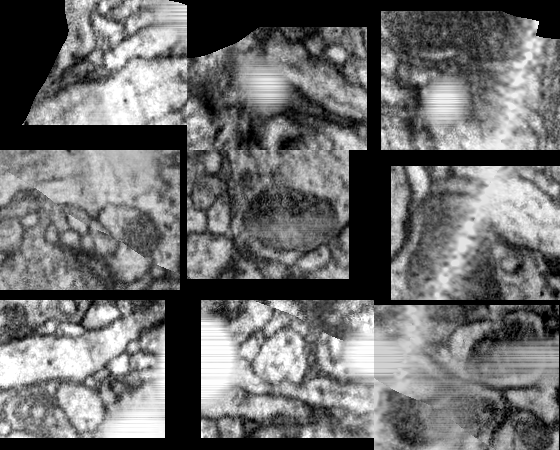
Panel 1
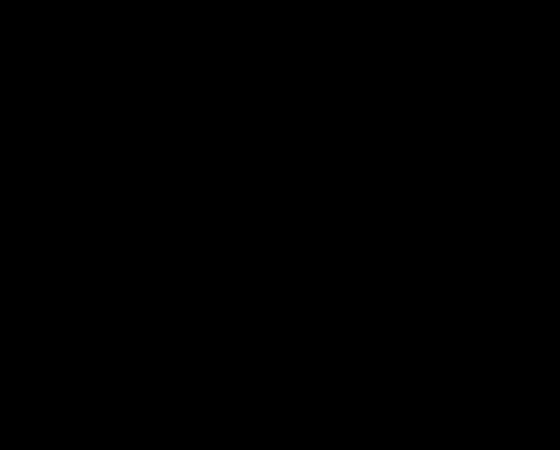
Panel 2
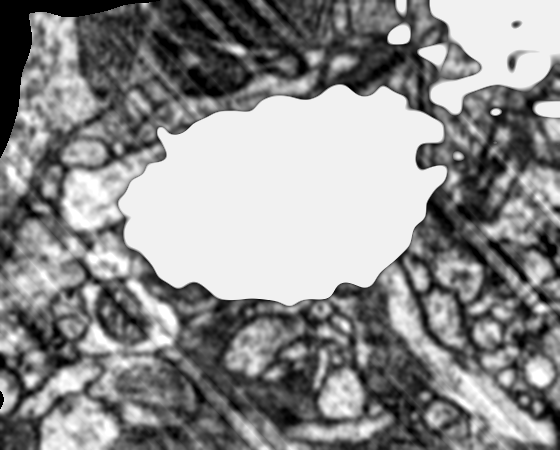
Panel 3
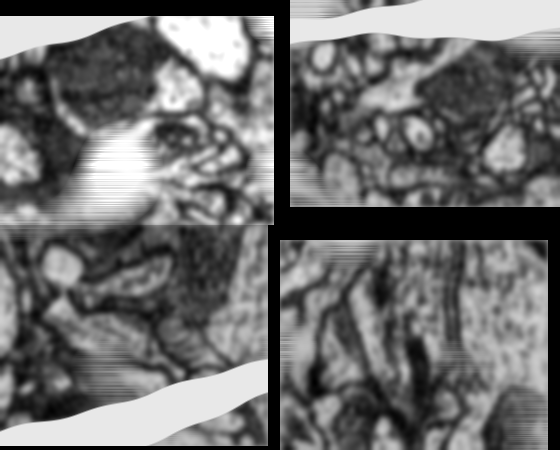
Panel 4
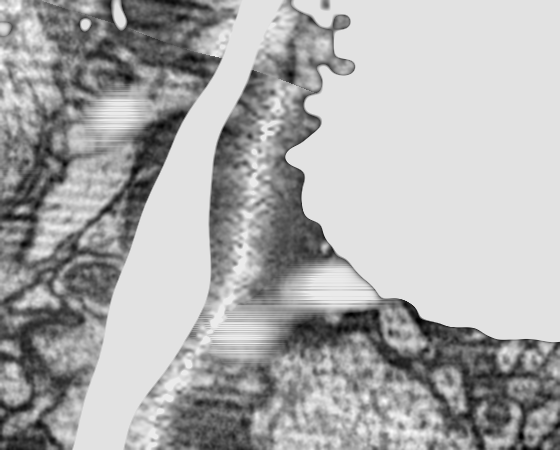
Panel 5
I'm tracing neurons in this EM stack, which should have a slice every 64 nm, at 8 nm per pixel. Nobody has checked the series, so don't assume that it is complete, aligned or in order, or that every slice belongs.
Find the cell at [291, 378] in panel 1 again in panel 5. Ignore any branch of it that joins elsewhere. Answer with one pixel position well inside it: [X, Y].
[404, 337]

